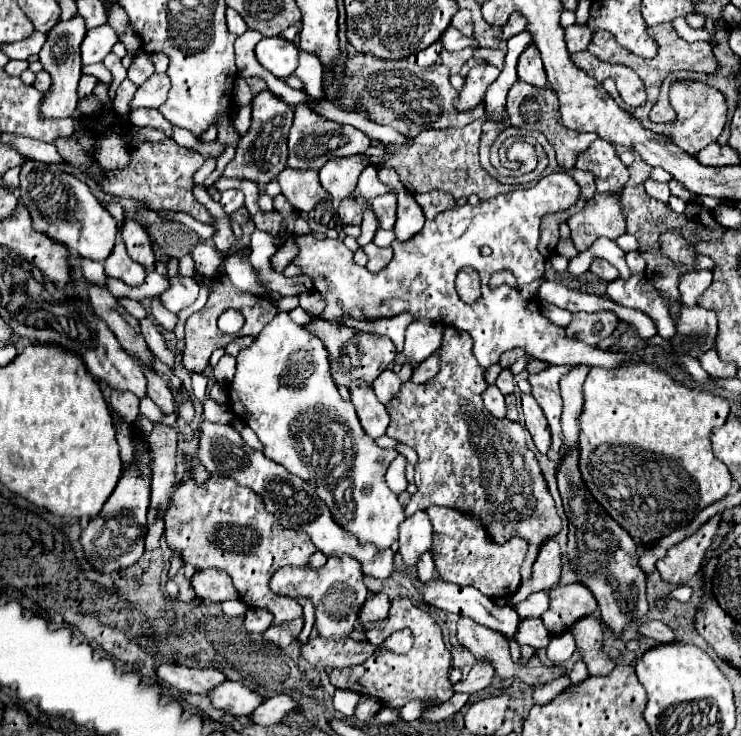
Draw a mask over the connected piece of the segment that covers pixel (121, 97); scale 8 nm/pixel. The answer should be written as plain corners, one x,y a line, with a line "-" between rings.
128,78
118,86
118,90
116,90
116,112
122,112
122,116
130,112
130,100
134,98
136,90
138,90
138,86
134,82
130,82

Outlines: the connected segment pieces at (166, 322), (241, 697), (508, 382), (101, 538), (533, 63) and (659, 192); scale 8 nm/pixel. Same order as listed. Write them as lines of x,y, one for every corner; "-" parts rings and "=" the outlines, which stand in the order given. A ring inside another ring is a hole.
158,298
152,300
152,304
150,304
148,310
150,310
150,314
154,316
156,324
160,324
160,326
166,328
166,330
174,330
174,326
176,326
176,316
170,314
164,306
160,306
160,300
158,300
=
228,680
226,684
220,684
218,688
214,688
214,692
212,692
212,704
216,708
230,712
232,716
248,716
262,702
264,702
264,698
260,694
252,692
250,688
242,686
240,682
=
502,370
496,380
496,386
500,388
502,394
512,394
514,392
514,374
510,370
=
138,452
132,460
132,464
124,470
120,482
116,484
114,492
102,506
96,518
88,522
88,526
82,530
80,542
84,548
84,554
94,568
100,572
114,572
124,570
132,566
144,552
144,536
148,532
148,502
150,502
150,468
148,468
148,454
=
532,44
532,48
524,50
520,60
518,60
518,78
522,82
528,82
536,88
544,88
548,84
546,80
546,72
542,68
542,60
540,60
540,52
538,48
=
648,178
648,180
644,182
644,186
646,186
648,196
652,196
652,198
656,198
656,200
660,200
660,202
668,202
668,198
670,198
670,188
668,188
668,184
662,184
662,182
656,182
656,180

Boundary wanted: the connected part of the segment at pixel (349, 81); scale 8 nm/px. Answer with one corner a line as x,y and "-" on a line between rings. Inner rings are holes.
360,54
346,58
346,70
342,78
342,90
338,92
338,102
344,110
366,112
370,120
386,124
414,138
424,130
462,128
484,116
484,110
480,106
470,112
454,112
454,96
458,96
458,92
452,88
448,80
448,68
444,64
420,68
408,60
382,60

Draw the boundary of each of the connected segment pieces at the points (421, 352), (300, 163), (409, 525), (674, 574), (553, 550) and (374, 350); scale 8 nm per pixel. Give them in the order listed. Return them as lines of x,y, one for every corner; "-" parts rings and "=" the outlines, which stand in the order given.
416,320
406,328
403,354
412,364
420,364
440,348
442,336
442,324
432,320
=
298,104
294,112
294,124
288,134
288,166
296,170
320,170
328,160
340,156
354,156
364,154
370,148
370,140
364,132
356,130
354,126
338,124
318,116
310,106
=
416,512
414,516
406,518
400,524
400,538
398,538
400,548
398,550
402,554
406,568
414,568
418,556
422,552
430,550
432,534
434,534
432,524
430,524
430,518
426,516
426,512
=
712,516
706,524
698,528
696,534
672,546
668,554
656,562
656,570
662,574
662,578
670,584
686,584
702,568
702,560
718,528
720,522
716,516
=
548,540
542,546
542,554
538,554
538,560
534,562
532,578
528,582
522,582
518,592
510,598
510,604
516,604
524,600
532,592
540,590
550,590
560,582
560,572
562,572
562,554
560,546
556,540
=
330,322
324,324
310,324
306,326
314,336
324,340
324,346
330,354
330,366
332,366
332,376
334,382
340,386
350,386
352,380
364,378
368,384
378,378
390,364
394,364
396,356
396,346
388,336
376,336
376,334
364,334
354,328
344,328
344,326
334,326

